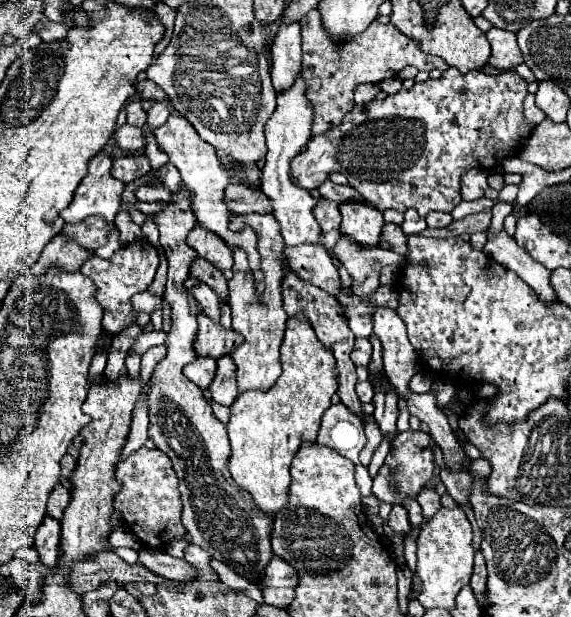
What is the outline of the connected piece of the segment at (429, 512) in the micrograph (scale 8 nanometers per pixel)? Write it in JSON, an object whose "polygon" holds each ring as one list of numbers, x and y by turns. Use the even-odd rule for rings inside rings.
{"polygon":[[425,488,425,490,421,492,421,496,417,498,417,502,419,502,421,508,423,508,423,518,425,518,425,522,431,520,431,518,435,516,435,512,441,508,437,492,431,490,431,488]]}

